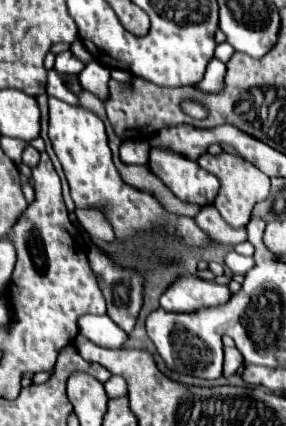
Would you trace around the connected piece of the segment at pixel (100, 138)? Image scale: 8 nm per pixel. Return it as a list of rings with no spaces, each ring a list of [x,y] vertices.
[[[50,96],[50,130],[48,136],[52,140],[52,148],[64,168],[64,174],[70,184],[70,194],[76,208],[90,208],[100,206],[104,208],[108,220],[114,226],[116,238],[126,240],[128,236],[154,226],[164,226],[164,230],[180,236],[188,246],[198,248],[210,242],[210,238],[196,226],[196,222],[188,216],[176,216],[166,212],[160,202],[122,182],[118,170],[114,168],[112,154],[108,148],[108,138],[104,132],[104,122],[86,108],[70,106],[54,96]]]

